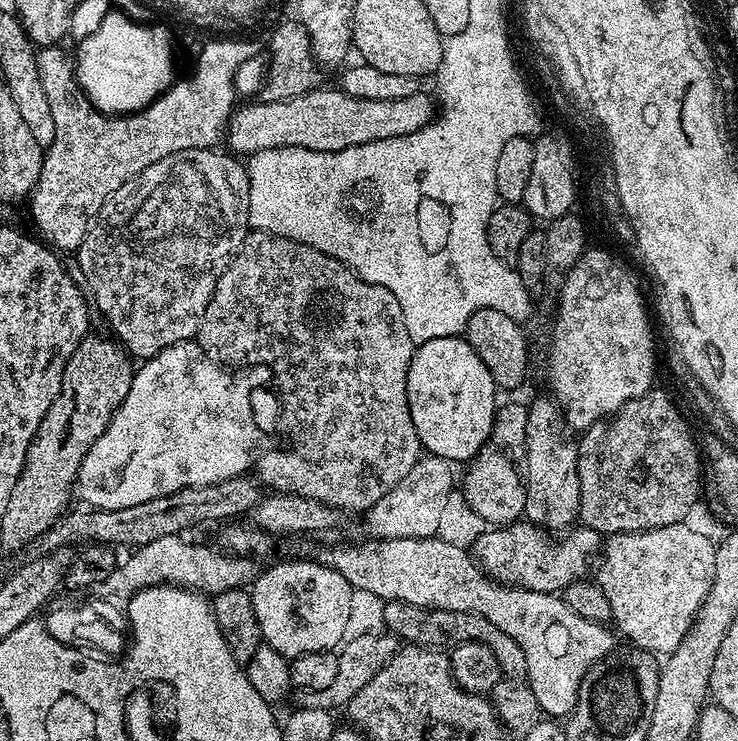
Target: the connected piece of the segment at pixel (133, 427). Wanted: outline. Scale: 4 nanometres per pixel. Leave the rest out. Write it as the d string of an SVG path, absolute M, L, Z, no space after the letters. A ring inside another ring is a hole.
M195 339L183 340L158 354L154 354L148 360L143 361L133 371L130 382L130 394L118 406L118 410L112 415L112 421L106 426L102 438L90 446L90 450L84 455L84 461L78 474L74 492L77 497L85 500L89 509L95 510L126 510L126 506L138 506L138 502L150 502L150 498L162 498L166 494L174 494L178 490L186 490L190 486L210 486L218 482L226 482L226 478L243 476L253 467L256 448L256 412L252 409L252 396L248 388L235 376L235 371L229 370L219 360L208 355Z

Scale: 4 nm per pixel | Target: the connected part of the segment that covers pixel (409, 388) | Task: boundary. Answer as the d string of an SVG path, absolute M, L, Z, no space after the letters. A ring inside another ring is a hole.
M434 338L413 351L406 378L406 398L425 453L453 462L472 461L486 438L490 438L498 407L496 396L498 389L494 378L490 378L490 370L486 370L486 362L474 354L467 339Z

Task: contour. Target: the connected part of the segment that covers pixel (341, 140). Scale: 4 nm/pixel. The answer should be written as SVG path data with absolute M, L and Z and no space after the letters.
M317 86L289 100L265 100L248 104L245 108L237 107L228 121L227 147L244 158L271 148L337 152L350 146L362 146L366 142L378 142L382 138L402 138L406 134L414 134L434 119L433 97L431 100L424 90L418 90L406 98L394 98L390 102L374 102L370 98L354 98L336 86L324 87Z

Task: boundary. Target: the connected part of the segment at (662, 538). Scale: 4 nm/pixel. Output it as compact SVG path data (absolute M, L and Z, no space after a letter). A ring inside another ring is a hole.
M687 523L671 524L670 526L662 526L654 530L646 530L645 532L617 532L609 535L602 544L602 555L598 560L598 567L594 572L594 582L602 590L602 594L606 594L606 599L610 602L610 610L612 611L612 624L618 629L619 635L625 636L635 647L642 648L646 652L653 654L667 654L673 652L677 646L686 638L686 634L692 629L692 621L696 619L696 612L702 606L702 602L706 598L706 594L710 594L710 586L714 582L714 562L716 561L716 544L708 541L702 533L696 528L688 528Z

